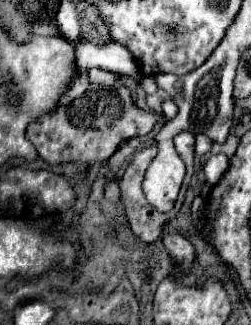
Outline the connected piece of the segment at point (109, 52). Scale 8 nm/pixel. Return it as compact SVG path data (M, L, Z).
M80 41L76 45L76 63L78 63L78 71L88 71L92 67L100 67L100 69L112 71L116 75L130 75L136 81L140 81L138 65L132 59L132 53L122 43Z

